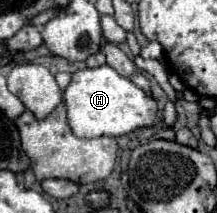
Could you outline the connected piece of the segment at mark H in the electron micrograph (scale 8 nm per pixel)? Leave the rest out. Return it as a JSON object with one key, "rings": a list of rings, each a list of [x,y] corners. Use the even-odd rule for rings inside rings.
{"rings":[[[109,65],[95,69],[79,69],[73,73],[71,83],[63,91],[67,107],[67,123],[75,137],[121,137],[139,127],[153,125],[157,103],[147,97],[131,79],[119,75]]]}

